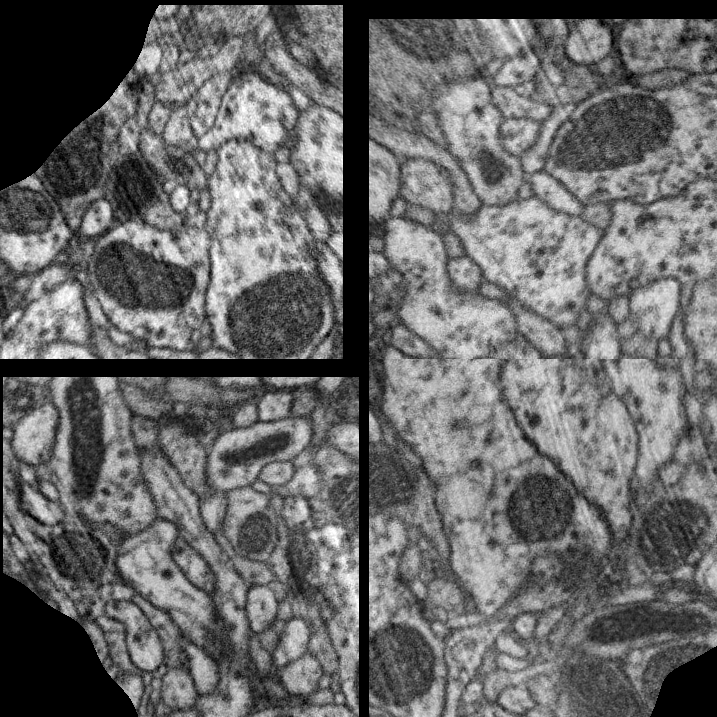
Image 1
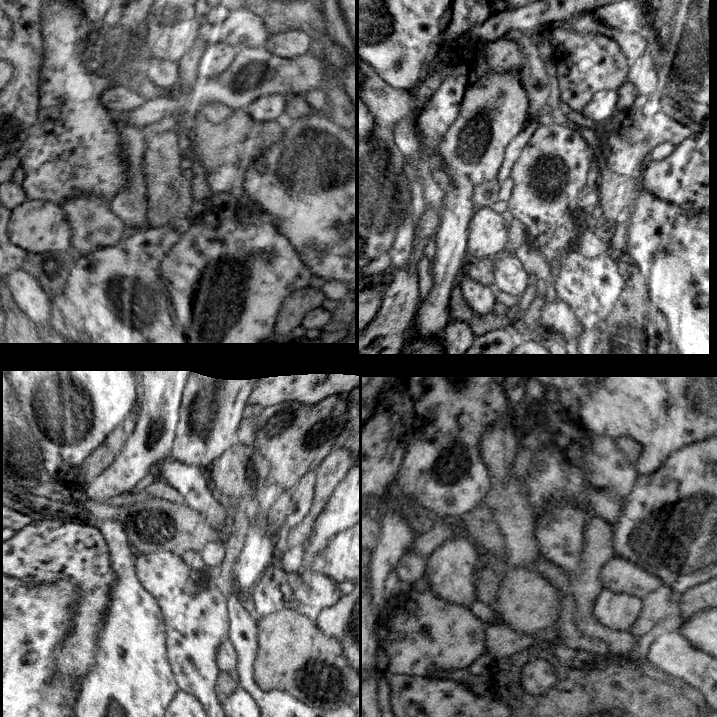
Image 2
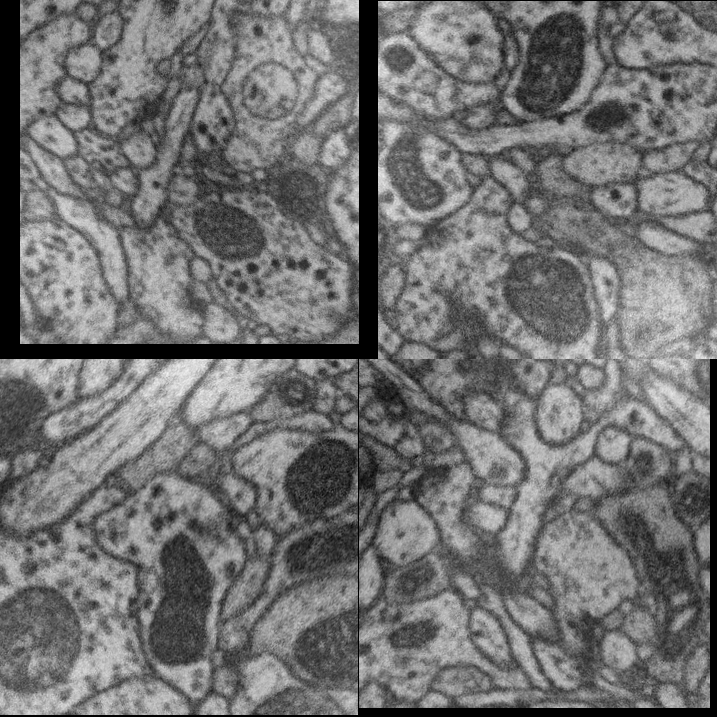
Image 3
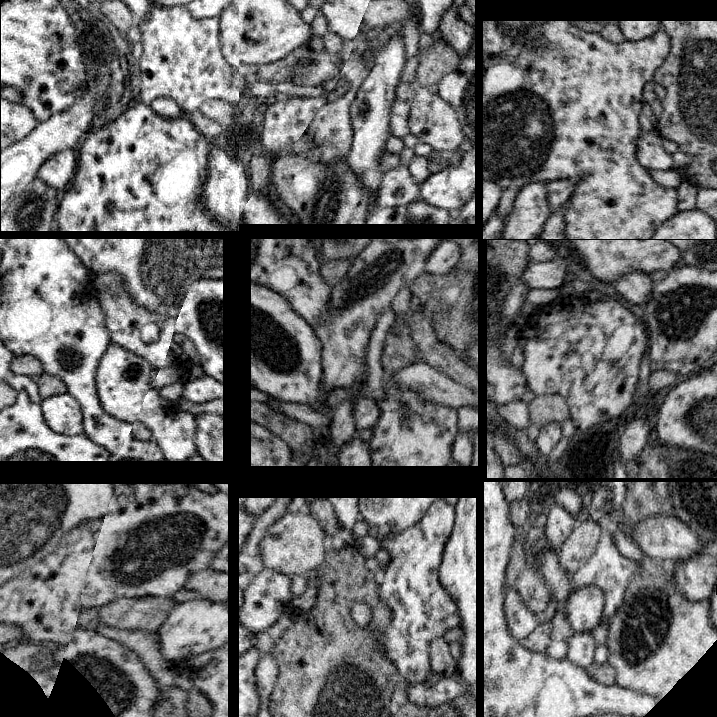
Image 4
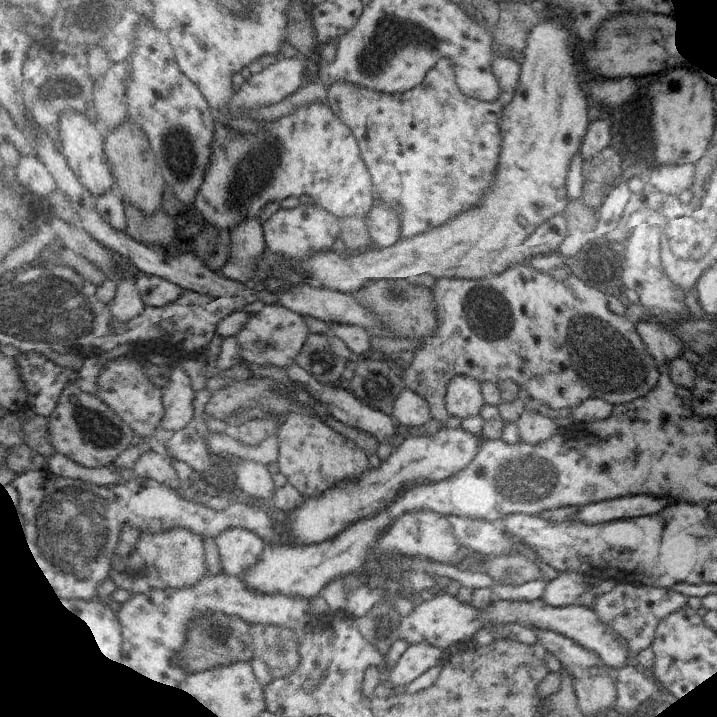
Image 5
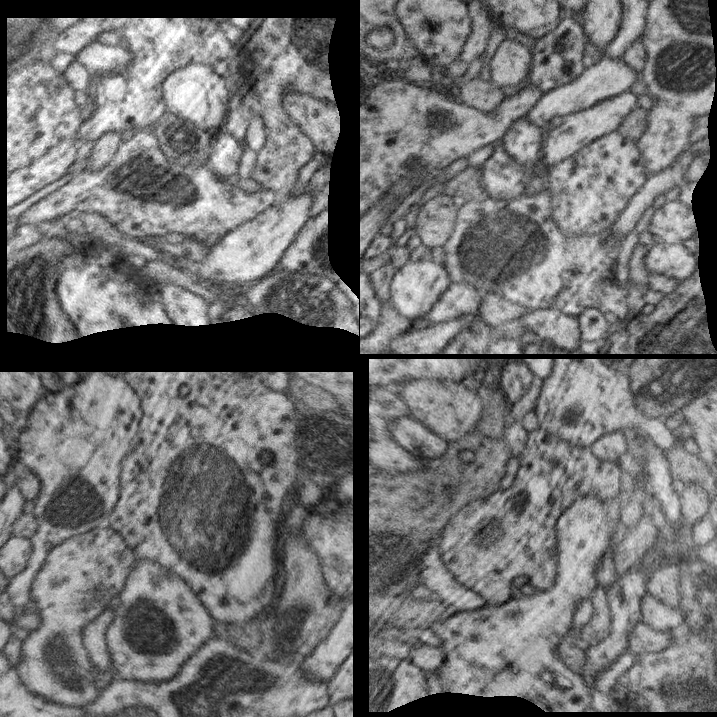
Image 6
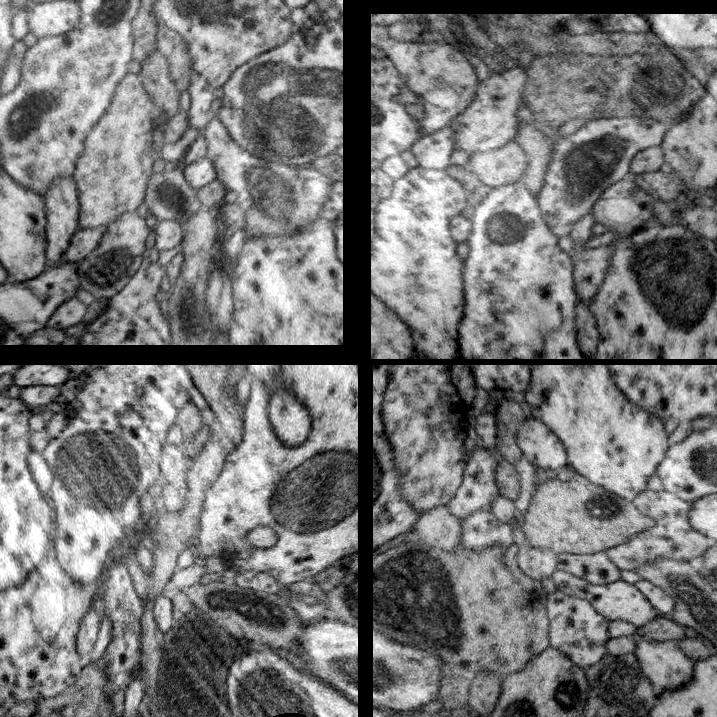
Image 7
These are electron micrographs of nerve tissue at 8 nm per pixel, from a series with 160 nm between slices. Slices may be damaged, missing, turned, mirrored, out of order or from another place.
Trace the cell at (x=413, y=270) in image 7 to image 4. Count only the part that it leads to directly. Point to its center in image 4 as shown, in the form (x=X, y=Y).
(x=356, y=459)

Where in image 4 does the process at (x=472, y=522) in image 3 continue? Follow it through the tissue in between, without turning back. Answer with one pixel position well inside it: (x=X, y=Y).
(x=548, y=274)

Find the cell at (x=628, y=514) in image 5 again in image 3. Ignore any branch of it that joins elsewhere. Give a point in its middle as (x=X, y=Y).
(x=81, y=215)

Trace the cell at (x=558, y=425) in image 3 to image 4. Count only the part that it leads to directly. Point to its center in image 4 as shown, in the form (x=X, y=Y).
(x=453, y=188)

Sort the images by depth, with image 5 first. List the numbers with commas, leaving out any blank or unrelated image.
5, 3, 6, 4, 2, 1, 7

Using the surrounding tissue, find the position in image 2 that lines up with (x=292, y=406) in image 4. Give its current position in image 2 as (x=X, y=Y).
(x=483, y=489)

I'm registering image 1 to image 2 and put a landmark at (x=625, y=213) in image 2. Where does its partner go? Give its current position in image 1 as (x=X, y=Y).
(x=460, y=578)

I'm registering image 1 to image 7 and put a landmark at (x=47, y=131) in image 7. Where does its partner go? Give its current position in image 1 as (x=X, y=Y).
(x=105, y=499)

